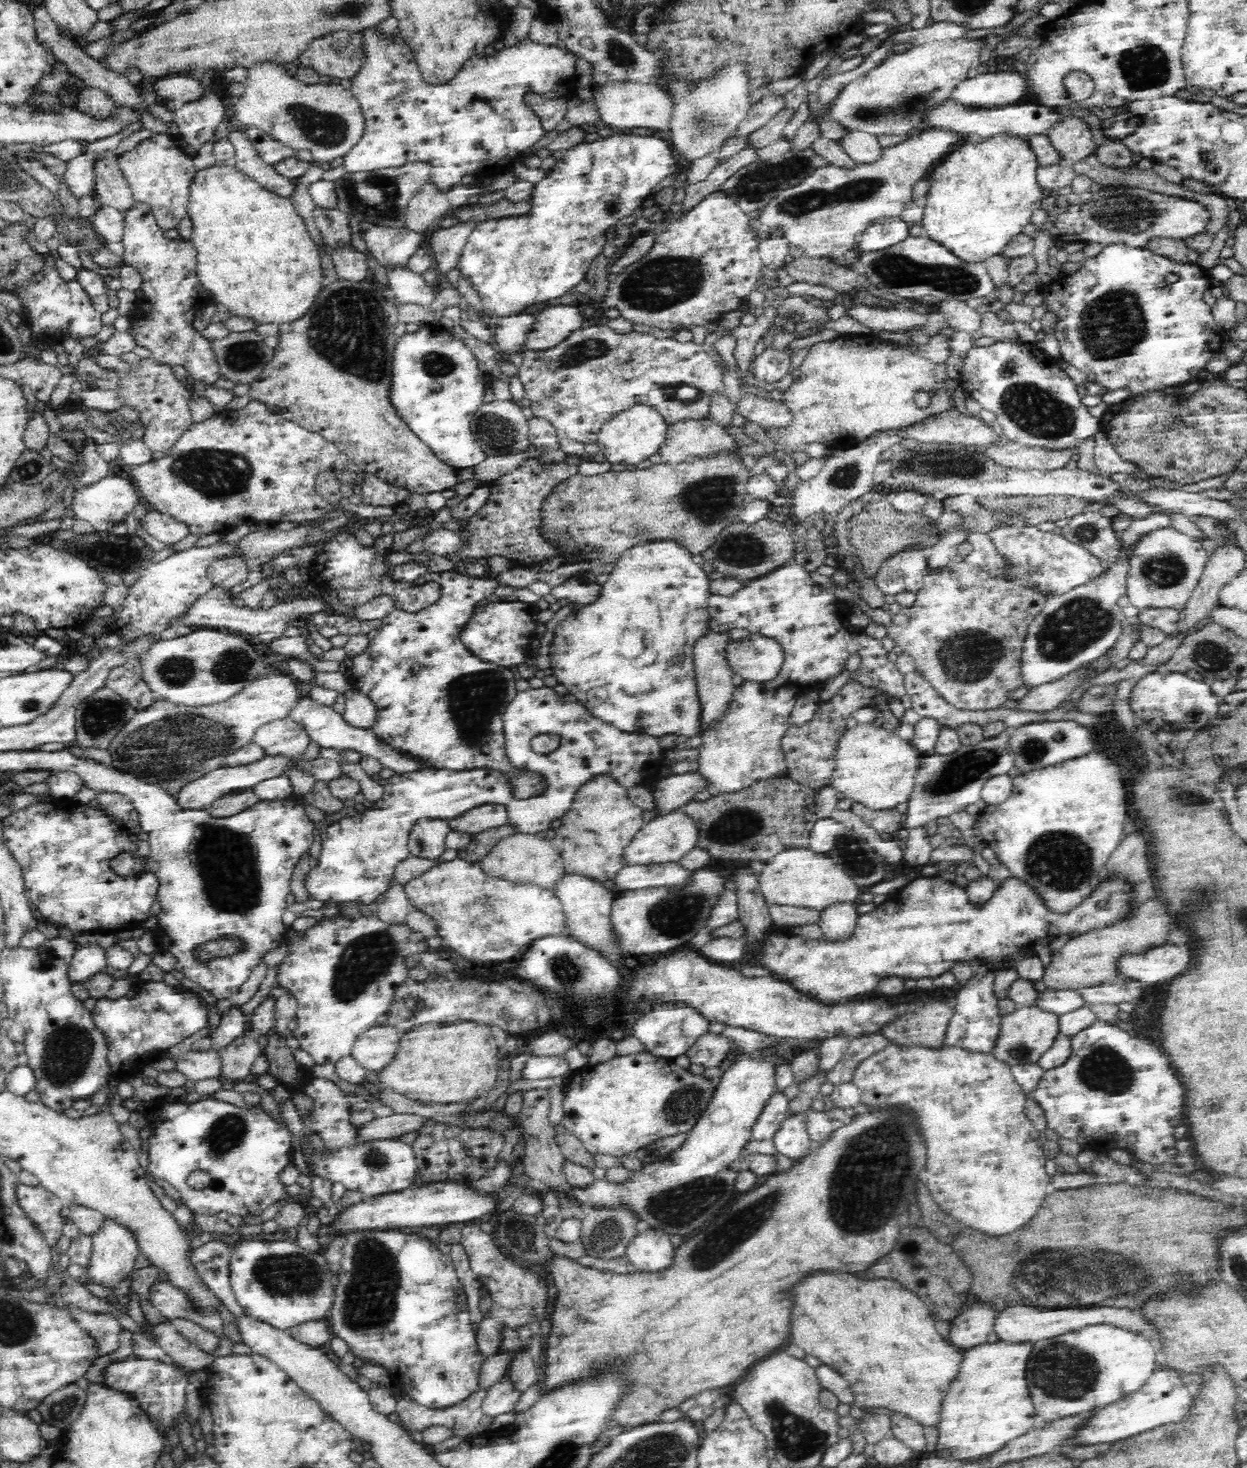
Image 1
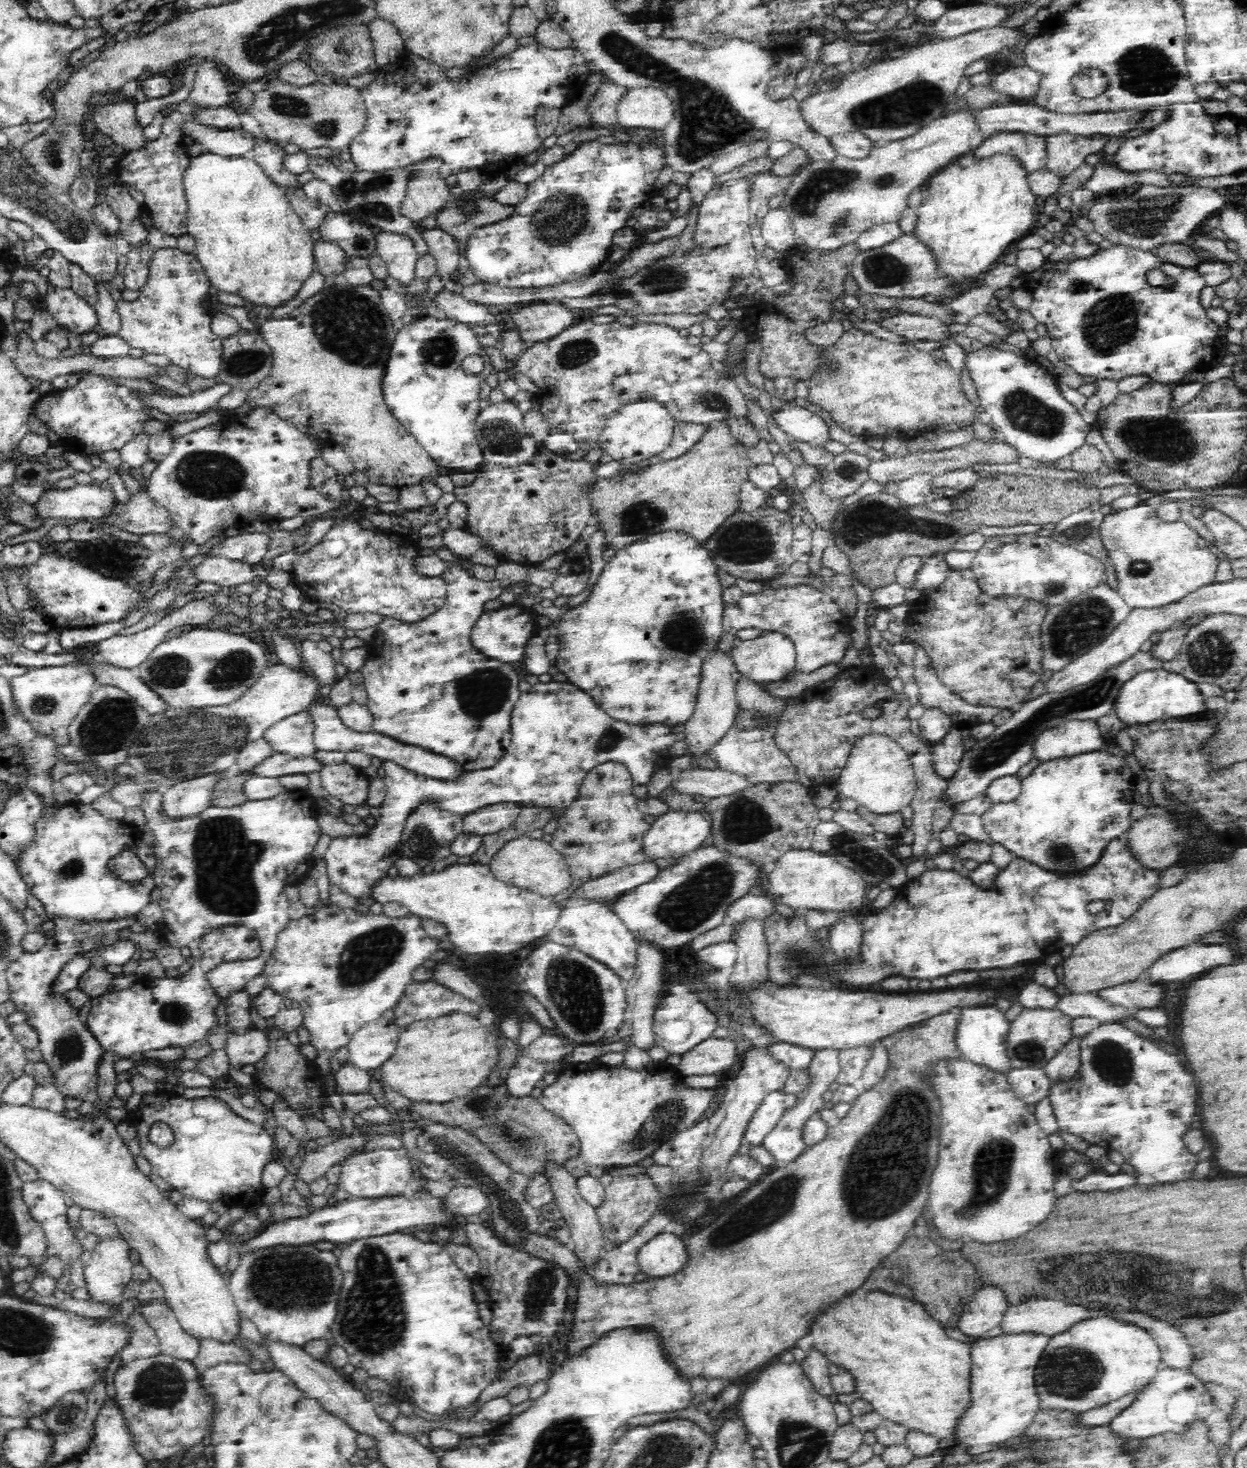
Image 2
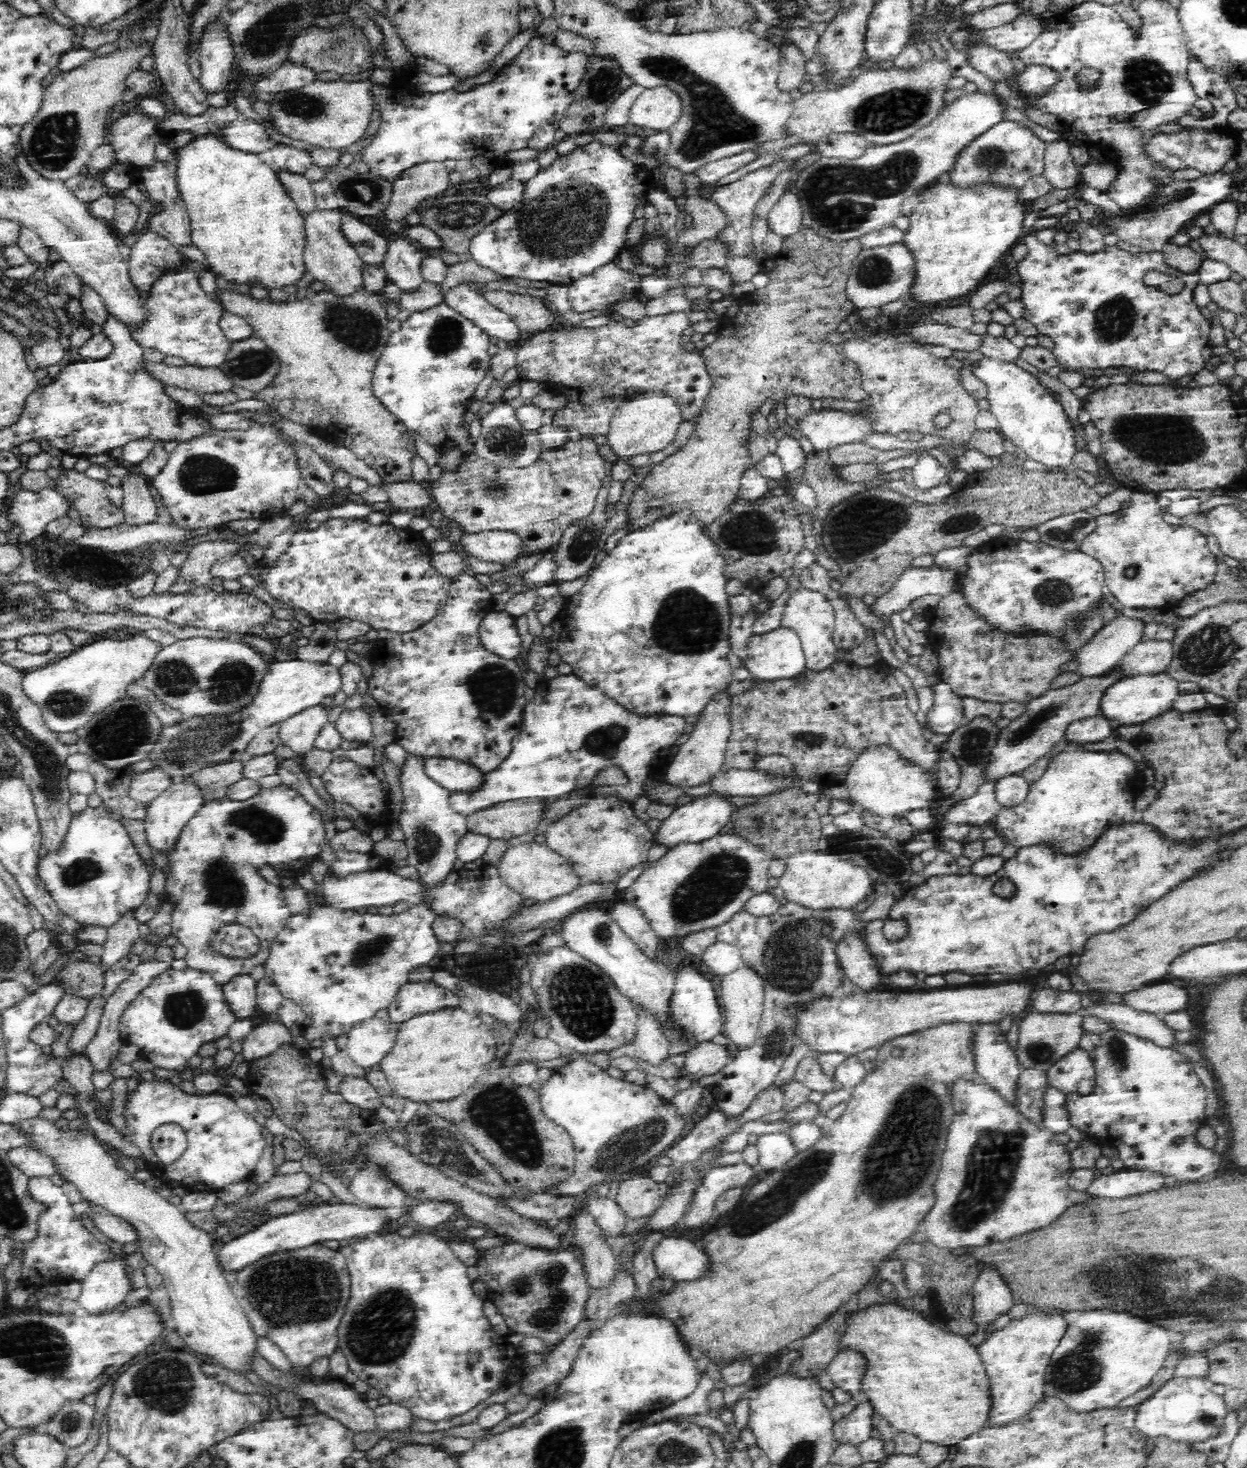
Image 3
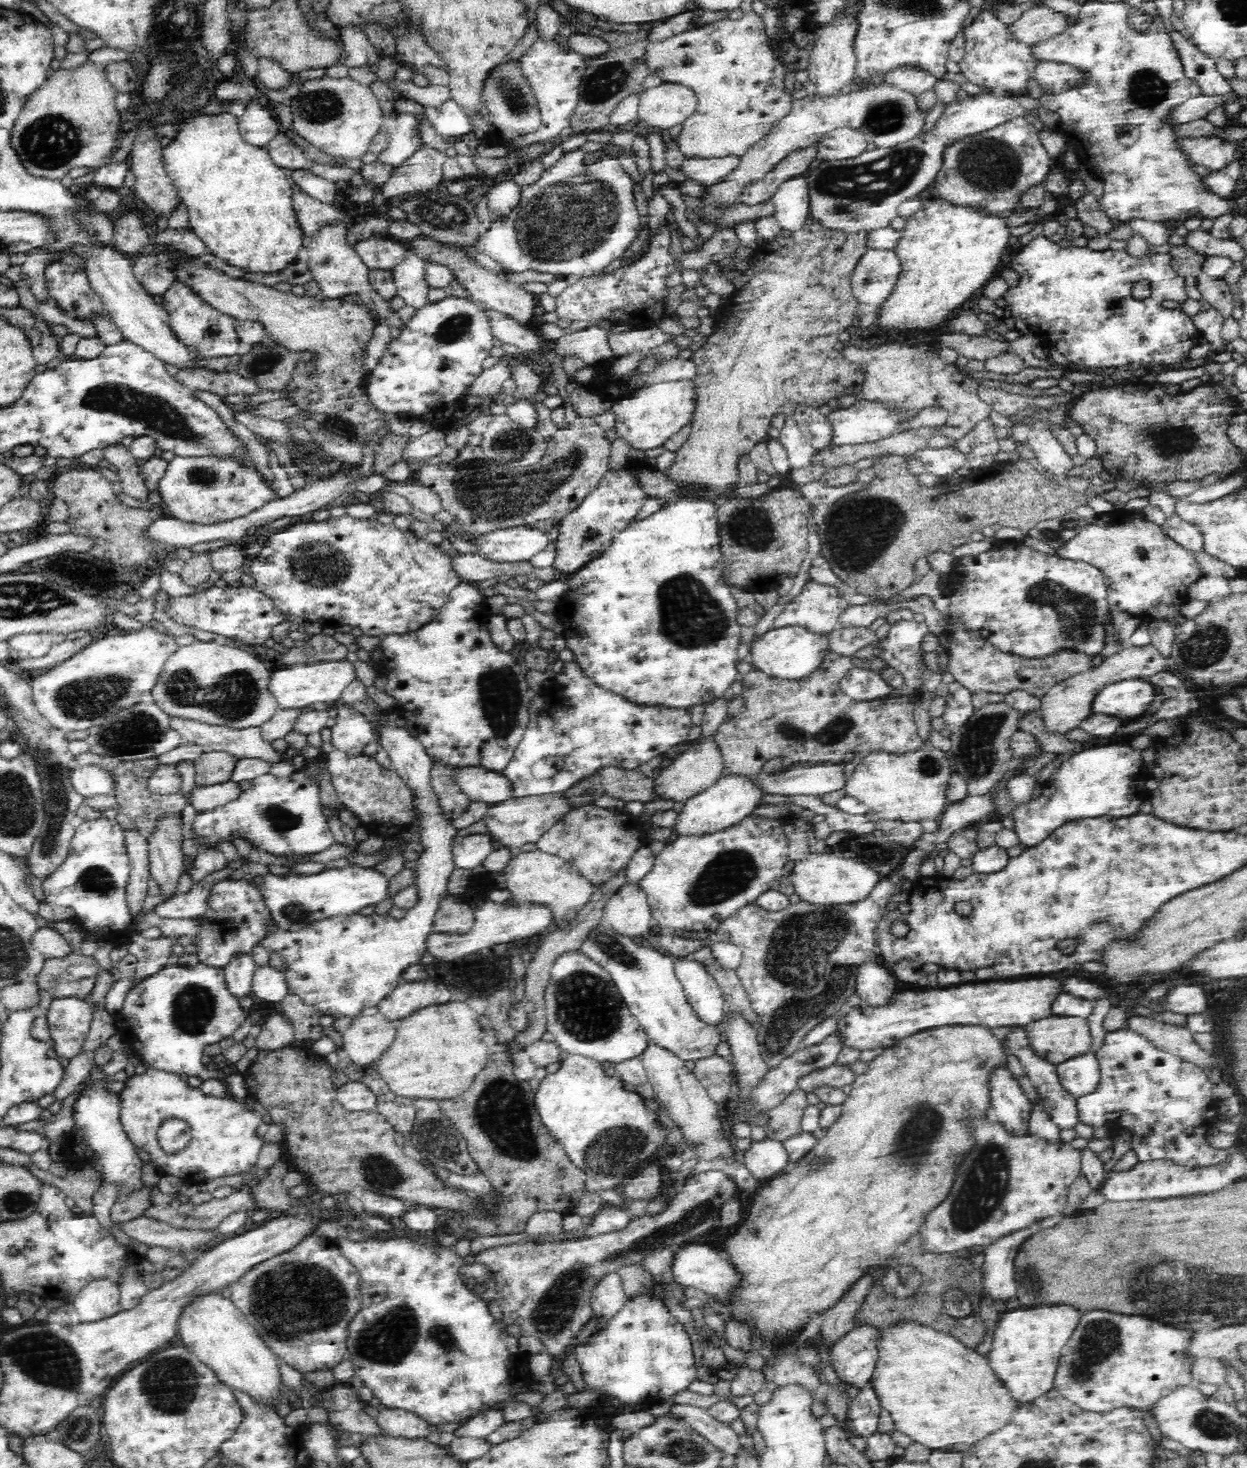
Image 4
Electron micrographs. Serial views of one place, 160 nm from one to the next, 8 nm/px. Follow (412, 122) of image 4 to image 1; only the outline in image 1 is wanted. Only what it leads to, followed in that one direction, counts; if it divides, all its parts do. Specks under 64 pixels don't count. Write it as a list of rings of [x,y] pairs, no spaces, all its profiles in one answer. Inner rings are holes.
[[[372,27],[365,28],[363,31],[360,31],[360,33],[363,60],[358,72],[351,78],[352,84],[349,91],[358,99],[359,105],[363,110],[366,130],[364,130],[364,136],[358,140],[358,144],[344,156],[344,162],[341,167],[346,173],[370,172],[377,168],[400,168],[400,166],[404,166],[404,164],[421,162],[422,164],[429,164],[431,166],[428,182],[433,184],[440,192],[452,190],[452,186],[461,184],[461,180],[464,176],[474,176],[474,174],[478,174],[480,178],[496,176],[499,172],[507,170],[516,162],[521,161],[523,159],[523,152],[528,150],[532,145],[535,145],[545,135],[545,130],[541,125],[540,118],[534,113],[534,109],[528,107],[528,105],[524,103],[524,93],[526,91],[536,91],[536,93],[540,93],[540,95],[546,98],[558,98],[561,96],[570,98],[575,95],[577,57],[572,51],[564,48],[563,45],[552,46],[538,44],[529,38],[524,39],[514,46],[504,47],[502,50],[497,48],[496,52],[490,54],[490,56],[471,56],[470,59],[466,60],[464,66],[454,75],[452,80],[449,80],[446,84],[432,85],[424,82],[411,48],[408,46],[408,43],[404,41],[400,32],[391,37],[386,37],[378,27]]]

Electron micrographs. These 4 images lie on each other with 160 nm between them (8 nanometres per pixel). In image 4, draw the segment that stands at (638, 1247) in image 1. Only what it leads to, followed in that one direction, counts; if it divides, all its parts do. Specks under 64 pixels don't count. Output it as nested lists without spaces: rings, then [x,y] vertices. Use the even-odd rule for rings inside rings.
[[[686,1243],[675,1248],[673,1280],[706,1294],[716,1294],[734,1284],[734,1268],[727,1257],[710,1245]]]

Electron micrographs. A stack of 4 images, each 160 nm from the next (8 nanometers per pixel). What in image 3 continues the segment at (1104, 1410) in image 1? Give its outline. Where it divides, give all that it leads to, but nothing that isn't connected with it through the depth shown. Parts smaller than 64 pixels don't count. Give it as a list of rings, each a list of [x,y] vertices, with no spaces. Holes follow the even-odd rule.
[[[1174,1376],[1135,1406],[1134,1424],[1149,1440],[1168,1437],[1175,1442],[1200,1442],[1218,1432],[1226,1413],[1224,1396],[1211,1392],[1206,1378]]]

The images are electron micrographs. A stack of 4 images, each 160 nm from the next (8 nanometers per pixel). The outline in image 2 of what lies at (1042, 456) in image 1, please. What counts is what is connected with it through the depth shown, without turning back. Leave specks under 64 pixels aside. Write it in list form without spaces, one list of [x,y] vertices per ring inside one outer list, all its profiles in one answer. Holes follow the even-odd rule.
[[[974,437],[970,442],[960,444],[960,446],[954,446],[953,448],[918,453],[903,452],[902,455],[872,461],[868,471],[870,471],[870,478],[874,482],[888,484],[888,482],[908,480],[908,478],[916,474],[922,474],[922,472],[932,474],[935,477],[950,470],[966,470],[966,468],[970,468],[974,464],[996,466],[996,464],[1016,464],[1018,460],[1020,460],[1020,451],[1006,443],[1006,441],[1000,442],[995,438],[991,441],[986,441],[978,440]]]

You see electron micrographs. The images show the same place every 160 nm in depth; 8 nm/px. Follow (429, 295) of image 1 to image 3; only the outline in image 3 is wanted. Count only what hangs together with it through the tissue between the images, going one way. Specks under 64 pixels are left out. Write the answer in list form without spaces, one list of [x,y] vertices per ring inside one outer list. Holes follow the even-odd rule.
[[[461,285],[445,292],[444,302],[458,314],[473,322],[489,336],[496,336],[509,346],[520,345],[522,332],[509,316],[492,306],[470,285]]]

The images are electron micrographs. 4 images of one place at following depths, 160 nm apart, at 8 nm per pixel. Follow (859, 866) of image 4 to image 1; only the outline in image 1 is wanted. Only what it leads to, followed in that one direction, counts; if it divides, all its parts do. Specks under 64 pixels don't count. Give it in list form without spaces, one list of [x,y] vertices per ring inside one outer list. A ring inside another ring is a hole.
[[[787,848],[775,854],[765,862],[759,880],[759,890],[769,905],[820,910],[836,901],[858,903],[860,898],[857,884],[837,864],[829,856],[814,854],[810,848]]]

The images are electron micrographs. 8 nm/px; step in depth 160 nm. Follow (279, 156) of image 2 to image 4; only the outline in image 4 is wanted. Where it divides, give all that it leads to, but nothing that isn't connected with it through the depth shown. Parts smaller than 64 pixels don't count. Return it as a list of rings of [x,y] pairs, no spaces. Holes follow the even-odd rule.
[[[293,185],[292,192],[293,208],[305,237],[310,238],[324,224],[334,224],[343,219],[339,208],[323,204],[298,188],[298,185]]]

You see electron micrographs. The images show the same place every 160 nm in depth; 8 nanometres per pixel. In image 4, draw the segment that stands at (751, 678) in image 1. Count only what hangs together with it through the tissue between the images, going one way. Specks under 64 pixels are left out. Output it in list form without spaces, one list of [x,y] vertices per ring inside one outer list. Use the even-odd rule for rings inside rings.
[[[801,626],[774,628],[762,636],[755,636],[749,658],[755,670],[771,678],[798,680],[810,674],[829,652],[827,636],[816,636]]]

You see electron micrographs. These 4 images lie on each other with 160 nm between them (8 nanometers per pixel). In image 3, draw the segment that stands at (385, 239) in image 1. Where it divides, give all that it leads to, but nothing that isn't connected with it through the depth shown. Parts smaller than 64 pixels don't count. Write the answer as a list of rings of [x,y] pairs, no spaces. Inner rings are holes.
[[[402,236],[388,241],[388,250],[381,264],[388,280],[394,282],[402,292],[416,290],[422,279],[424,254],[418,244],[411,244]]]

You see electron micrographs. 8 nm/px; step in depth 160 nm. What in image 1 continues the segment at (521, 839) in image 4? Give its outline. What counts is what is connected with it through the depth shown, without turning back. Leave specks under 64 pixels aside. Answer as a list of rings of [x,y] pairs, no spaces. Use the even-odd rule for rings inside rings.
[[[481,804],[466,811],[449,824],[451,830],[476,835],[499,828],[508,822],[507,808],[503,804]]]

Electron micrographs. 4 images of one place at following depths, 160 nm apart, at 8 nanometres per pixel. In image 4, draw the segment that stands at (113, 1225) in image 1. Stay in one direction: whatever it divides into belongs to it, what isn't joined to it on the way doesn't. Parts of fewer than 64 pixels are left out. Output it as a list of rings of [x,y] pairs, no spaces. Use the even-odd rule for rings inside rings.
[[[100,1277],[91,1280],[72,1298],[81,1322],[94,1322],[120,1312],[118,1281]]]

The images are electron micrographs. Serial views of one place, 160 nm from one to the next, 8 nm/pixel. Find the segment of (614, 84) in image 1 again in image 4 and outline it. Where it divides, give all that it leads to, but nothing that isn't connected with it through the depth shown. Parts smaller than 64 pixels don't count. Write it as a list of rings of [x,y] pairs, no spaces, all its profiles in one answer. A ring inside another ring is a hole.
[[[666,82],[659,84],[656,88],[649,88],[641,94],[637,117],[644,120],[648,126],[660,128],[666,133],[667,129],[681,124],[687,116],[690,116],[696,105],[695,95],[689,88]]]

